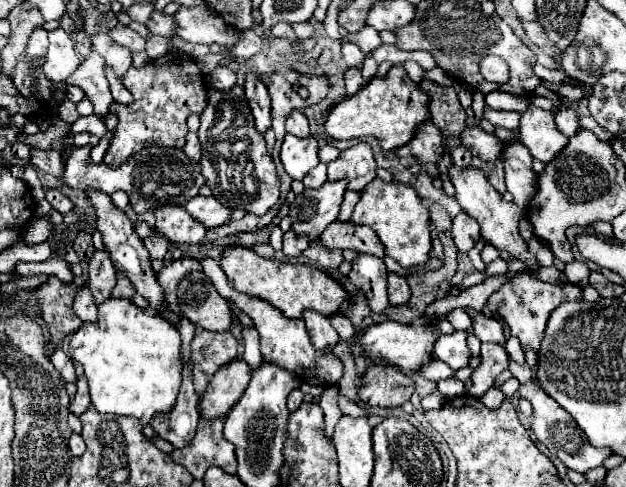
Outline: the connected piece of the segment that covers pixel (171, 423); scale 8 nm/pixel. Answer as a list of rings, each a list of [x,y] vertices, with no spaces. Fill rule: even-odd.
[[[181,318],[181,324],[175,324],[175,328],[181,334],[183,346],[183,382],[181,382],[181,390],[177,396],[177,402],[173,406],[173,412],[169,412],[169,416],[157,416],[153,420],[153,428],[159,432],[159,436],[167,442],[171,442],[175,448],[185,448],[197,430],[197,420],[199,420],[199,412],[197,412],[197,404],[199,404],[199,396],[193,390],[193,360],[191,360],[191,348],[189,342],[193,340],[195,334],[195,326],[189,324],[189,320]]]

